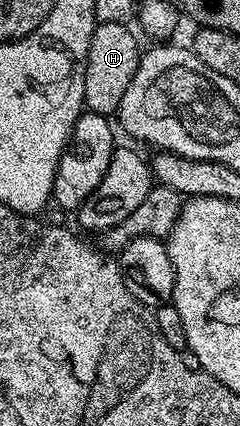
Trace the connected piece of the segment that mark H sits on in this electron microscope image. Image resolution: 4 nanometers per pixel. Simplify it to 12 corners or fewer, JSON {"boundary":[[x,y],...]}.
{"boundary":[[98,22],[85,107],[119,111],[142,55],[128,24]]}

